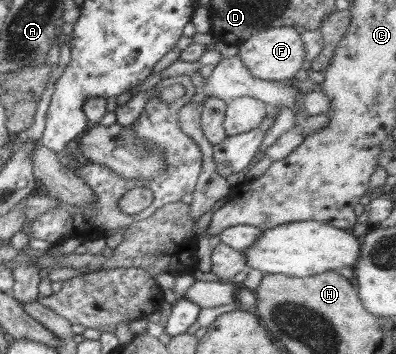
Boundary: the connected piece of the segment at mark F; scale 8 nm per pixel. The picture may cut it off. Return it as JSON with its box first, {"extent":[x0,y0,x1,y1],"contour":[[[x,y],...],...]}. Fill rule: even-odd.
{"extent":[237,26,306,81],"contour":[[[289,26],[254,32],[238,44],[237,55],[254,78],[270,81],[286,81],[295,78],[306,59],[306,50],[301,35]]]}

